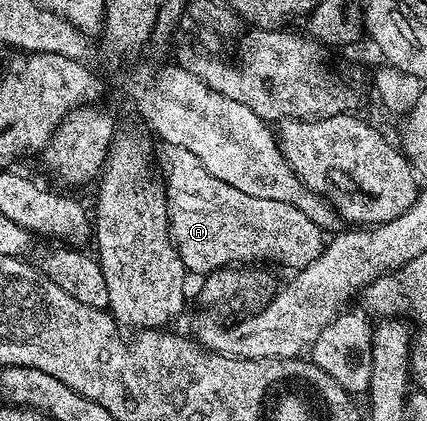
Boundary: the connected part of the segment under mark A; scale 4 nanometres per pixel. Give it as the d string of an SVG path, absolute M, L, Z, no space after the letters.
M172 147L164 151L169 168L169 177L164 178L169 233L190 274L208 275L234 263L265 263L261 261L274 261L286 265L289 271L299 271L320 256L327 244L323 230L311 223L299 207L259 199L231 187L231 183L223 183L223 179L215 179L191 151Z

